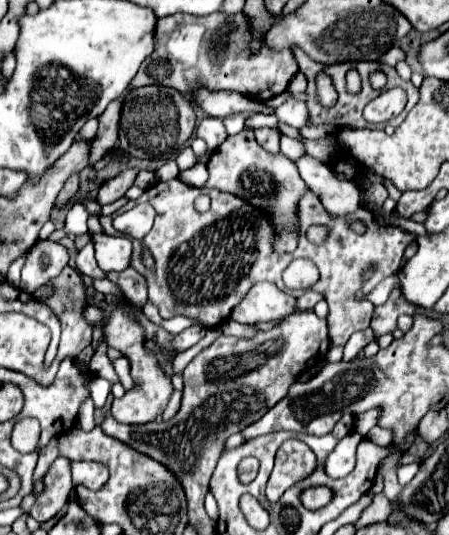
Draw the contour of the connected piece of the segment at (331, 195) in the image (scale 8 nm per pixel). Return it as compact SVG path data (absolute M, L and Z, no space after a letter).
M303 155L295 161L301 179L307 183L311 191L321 197L323 207L331 215L347 215L361 207L363 189L357 183L339 183L329 175L329 167L311 155Z

